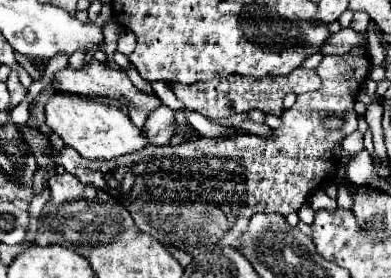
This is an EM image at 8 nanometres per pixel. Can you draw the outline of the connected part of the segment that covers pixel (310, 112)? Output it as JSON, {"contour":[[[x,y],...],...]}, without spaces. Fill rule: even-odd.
{"contour":[[[359,47],[357,51],[349,51],[345,55],[329,55],[325,57],[319,67],[315,69],[319,77],[323,79],[323,87],[315,93],[297,95],[297,103],[285,111],[283,125],[273,131],[273,137],[261,139],[259,135],[233,135],[229,139],[207,139],[199,137],[195,141],[179,143],[179,145],[165,145],[165,147],[153,147],[147,145],[143,151],[135,151],[133,155],[123,155],[117,159],[85,159],[77,155],[71,147],[55,149],[49,141],[49,135],[33,129],[33,127],[19,127],[19,133],[23,135],[25,143],[31,149],[49,151],[55,165],[63,165],[67,173],[73,173],[83,183],[95,183],[95,187],[101,187],[109,195],[113,195],[119,203],[127,207],[127,211],[133,215],[135,225],[143,231],[153,235],[157,241],[165,245],[179,247],[191,255],[199,255],[205,251],[215,251],[221,247],[237,247],[239,237],[245,231],[249,219],[259,211],[277,211],[281,215],[289,215],[291,211],[299,211],[299,207],[307,201],[309,193],[319,189],[323,181],[329,181],[335,173],[337,161],[333,155],[333,149],[337,143],[341,143],[349,133],[357,129],[357,113],[353,109],[355,99],[351,99],[351,93],[357,93],[357,89],[363,85],[369,73],[369,59],[367,59],[367,47]],[[329,115],[337,115],[343,119],[341,129],[325,129],[323,121]]]}

